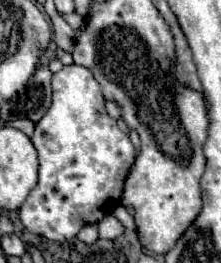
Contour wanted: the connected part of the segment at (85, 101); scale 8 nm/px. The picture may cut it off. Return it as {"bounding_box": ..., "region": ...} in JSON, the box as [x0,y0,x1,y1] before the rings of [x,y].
{"bounding_box":[19,65,135,243],"region":[[[67,65],[53,75],[53,101],[31,141],[39,153],[39,181],[19,209],[21,223],[31,233],[59,243],[71,241],[89,223],[99,225],[101,239],[123,235],[125,227],[109,213],[121,199],[127,171],[135,161],[135,147],[107,115],[101,87],[89,69]]]}

